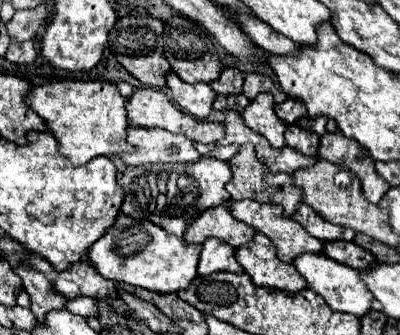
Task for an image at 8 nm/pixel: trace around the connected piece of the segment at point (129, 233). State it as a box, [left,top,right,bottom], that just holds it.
[89,214,201,294]

